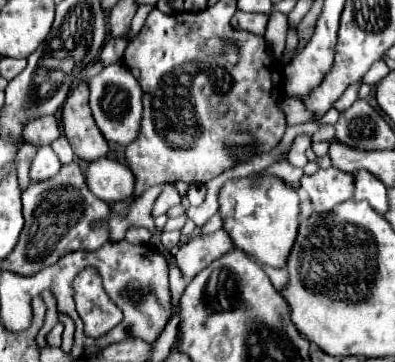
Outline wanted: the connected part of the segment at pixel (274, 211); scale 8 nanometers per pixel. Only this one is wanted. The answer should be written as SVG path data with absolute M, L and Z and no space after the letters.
M252 174L252 176L248 176L248 178L240 178L240 180L228 180L228 182L222 186L222 190L220 190L220 214L222 214L222 218L224 218L224 228L226 228L226 232L232 236L234 244L236 244L240 250L244 250L246 254L250 254L250 256L252 256L258 264L262 264L262 266L286 268L286 258L288 258L288 254L290 254L290 250L292 250L292 246L294 246L294 240L296 240L296 236L298 236L298 224L300 224L300 218L298 218L298 194L296 194L296 190L294 190L292 186L286 186L282 180L272 178L272 176L260 178L258 174Z

